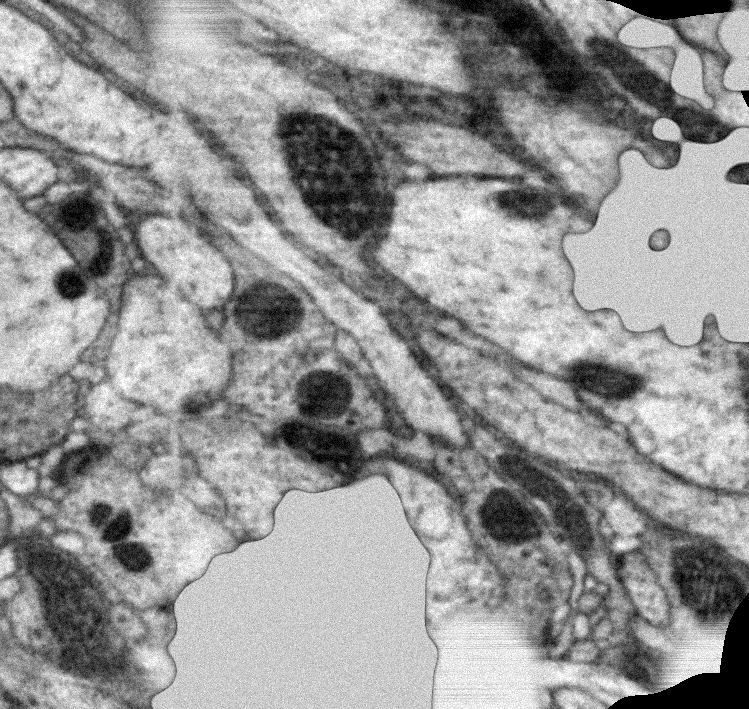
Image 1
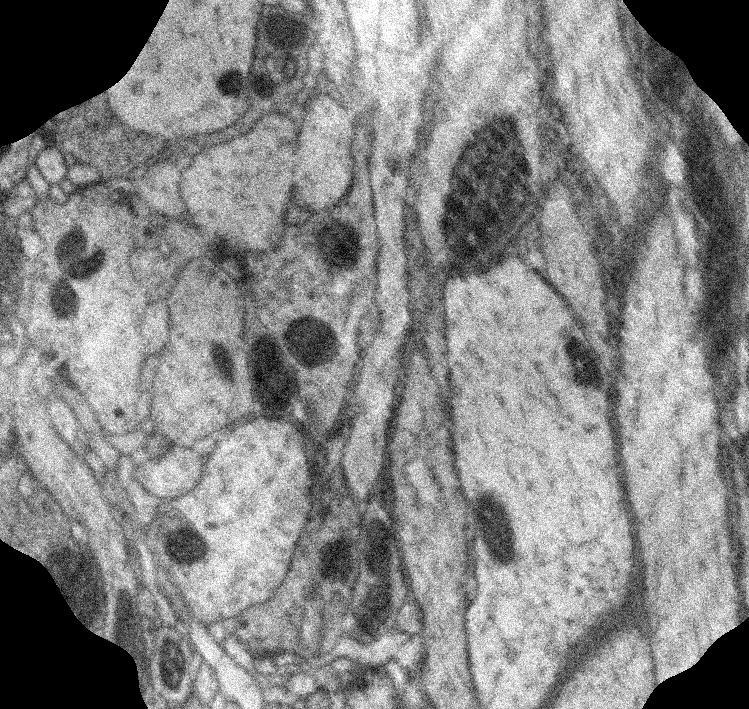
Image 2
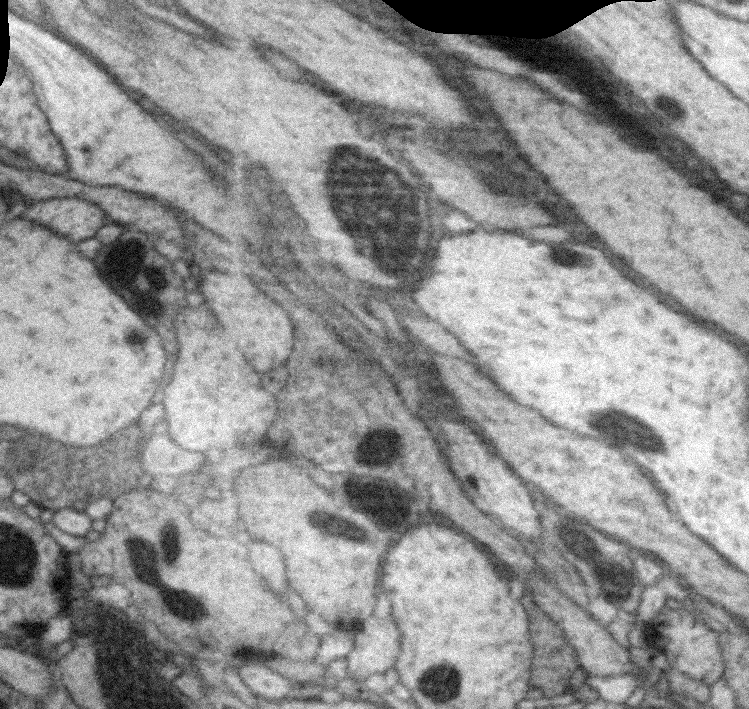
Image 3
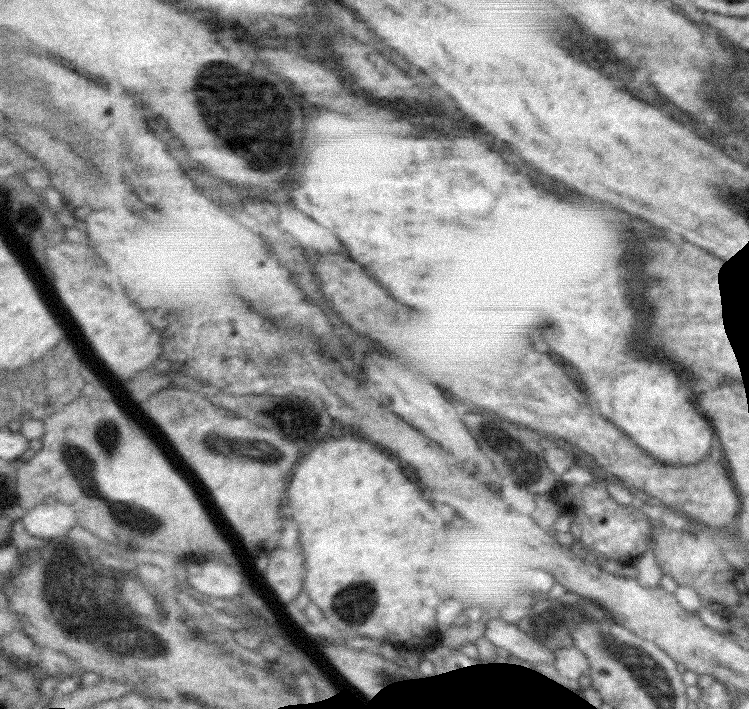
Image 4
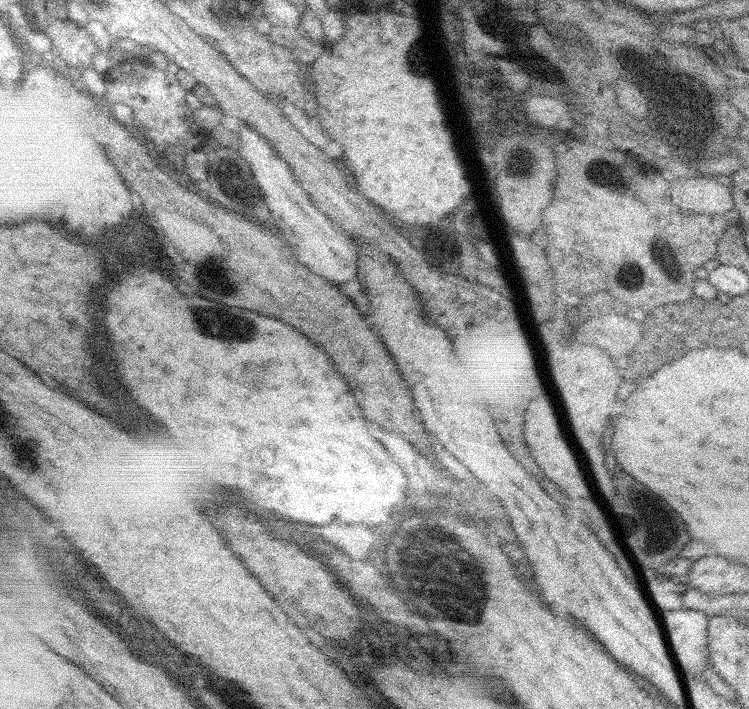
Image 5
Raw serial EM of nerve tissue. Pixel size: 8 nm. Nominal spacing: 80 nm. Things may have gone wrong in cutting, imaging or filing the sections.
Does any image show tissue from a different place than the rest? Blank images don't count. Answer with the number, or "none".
none

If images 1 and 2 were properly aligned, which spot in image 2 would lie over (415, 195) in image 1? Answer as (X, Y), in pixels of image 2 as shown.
(523, 283)

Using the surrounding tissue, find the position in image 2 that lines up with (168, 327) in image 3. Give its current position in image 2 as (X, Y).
(259, 106)

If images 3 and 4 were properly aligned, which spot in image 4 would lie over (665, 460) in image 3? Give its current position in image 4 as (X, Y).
(571, 343)

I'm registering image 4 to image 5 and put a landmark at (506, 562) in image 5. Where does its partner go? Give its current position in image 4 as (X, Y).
(177, 129)

